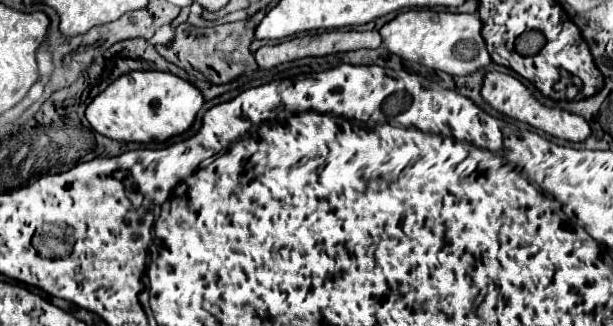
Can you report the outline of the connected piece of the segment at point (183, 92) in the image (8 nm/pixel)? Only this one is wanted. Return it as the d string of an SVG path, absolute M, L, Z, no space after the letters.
M132 71L116 79L88 105L86 119L104 137L148 143L158 141L158 137L168 137L174 129L176 135L188 131L202 103L202 93L190 81L162 71Z

